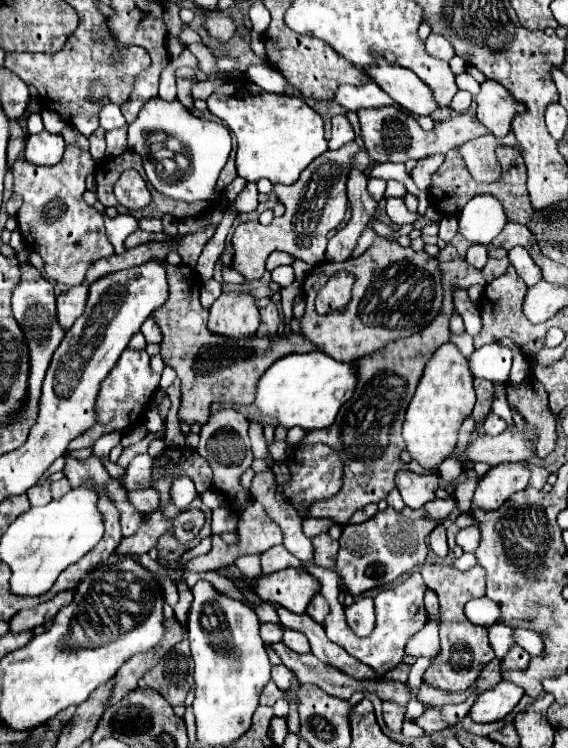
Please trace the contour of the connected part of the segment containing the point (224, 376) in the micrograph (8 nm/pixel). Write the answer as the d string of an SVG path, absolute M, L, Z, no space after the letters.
M164 264L168 274L170 296L168 300L154 310L154 320L162 330L160 354L168 366L172 366L182 382L180 392L180 410L178 422L204 424L210 416L212 404L252 404L254 388L258 378L282 356L294 352L314 352L320 350L314 342L308 342L302 332L276 334L276 336L244 336L244 338L228 338L222 334L212 334L208 330L208 310L200 304L200 278L198 274L186 266L170 266Z

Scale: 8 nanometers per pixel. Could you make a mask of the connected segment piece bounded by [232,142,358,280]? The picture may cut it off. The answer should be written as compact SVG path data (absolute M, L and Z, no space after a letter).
M350 142L340 150L326 150L322 156L318 156L314 162L308 164L308 168L300 174L300 178L294 184L290 186L276 184L274 194L286 206L284 216L274 218L272 224L268 226L262 226L258 220L248 220L238 224L232 236L232 246L234 246L232 268L248 280L258 280L266 270L268 254L272 254L274 250L288 252L310 266L322 264L326 260L324 254L326 254L328 232L334 230L344 220L346 214L348 206L346 176L352 164L352 156L356 152L358 152L356 142Z

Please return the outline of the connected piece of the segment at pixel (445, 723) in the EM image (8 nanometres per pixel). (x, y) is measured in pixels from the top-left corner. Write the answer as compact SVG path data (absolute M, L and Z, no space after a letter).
M472 692L470 698L458 706L442 706L442 708L426 710L422 716L416 718L416 724L424 732L440 732L440 730L464 720L468 716L468 710L472 708L472 702L476 700L476 696L478 696L478 692Z

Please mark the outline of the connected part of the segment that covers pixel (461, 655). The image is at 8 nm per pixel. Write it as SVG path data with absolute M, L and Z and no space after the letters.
M426 562L420 568L420 574L424 576L424 582L428 588L432 588L438 594L440 600L440 612L442 612L442 622L440 622L440 640L442 640L442 652L438 658L432 662L432 666L424 672L424 682L442 688L446 692L464 692L468 686L476 682L480 676L482 668L494 658L494 652L488 644L488 632L482 626L474 626L466 620L464 616L464 604L478 594L484 594L484 568L474 566L466 572L456 570L454 566L446 564L430 564Z

